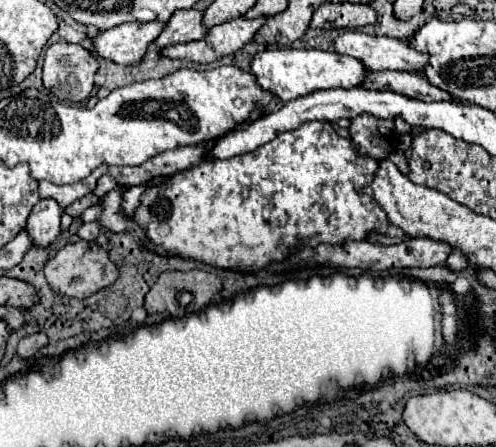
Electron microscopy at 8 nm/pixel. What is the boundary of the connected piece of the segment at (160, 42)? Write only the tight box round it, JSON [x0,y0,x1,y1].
[156,8,208,48]

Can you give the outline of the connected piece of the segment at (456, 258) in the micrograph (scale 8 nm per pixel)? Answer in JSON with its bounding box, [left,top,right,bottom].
[446,248,472,272]

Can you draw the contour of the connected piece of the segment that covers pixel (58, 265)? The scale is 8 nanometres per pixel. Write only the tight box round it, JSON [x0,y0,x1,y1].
[46,240,118,298]

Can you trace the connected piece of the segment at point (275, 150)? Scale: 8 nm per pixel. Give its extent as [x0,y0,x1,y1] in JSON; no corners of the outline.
[134,122,388,270]

